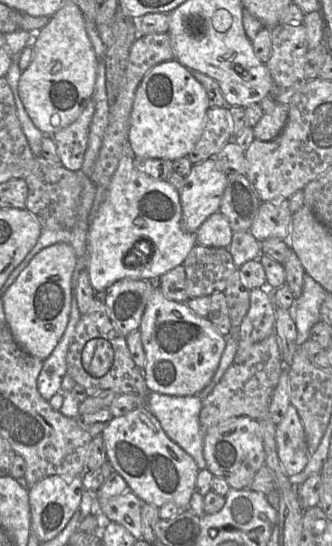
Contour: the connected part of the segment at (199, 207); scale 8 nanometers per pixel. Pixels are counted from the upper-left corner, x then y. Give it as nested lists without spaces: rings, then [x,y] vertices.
[[[214,158],[192,165],[189,174],[185,177],[185,184],[179,190],[182,227],[185,231],[196,233],[210,215],[219,211],[226,183],[227,175],[218,168]]]

